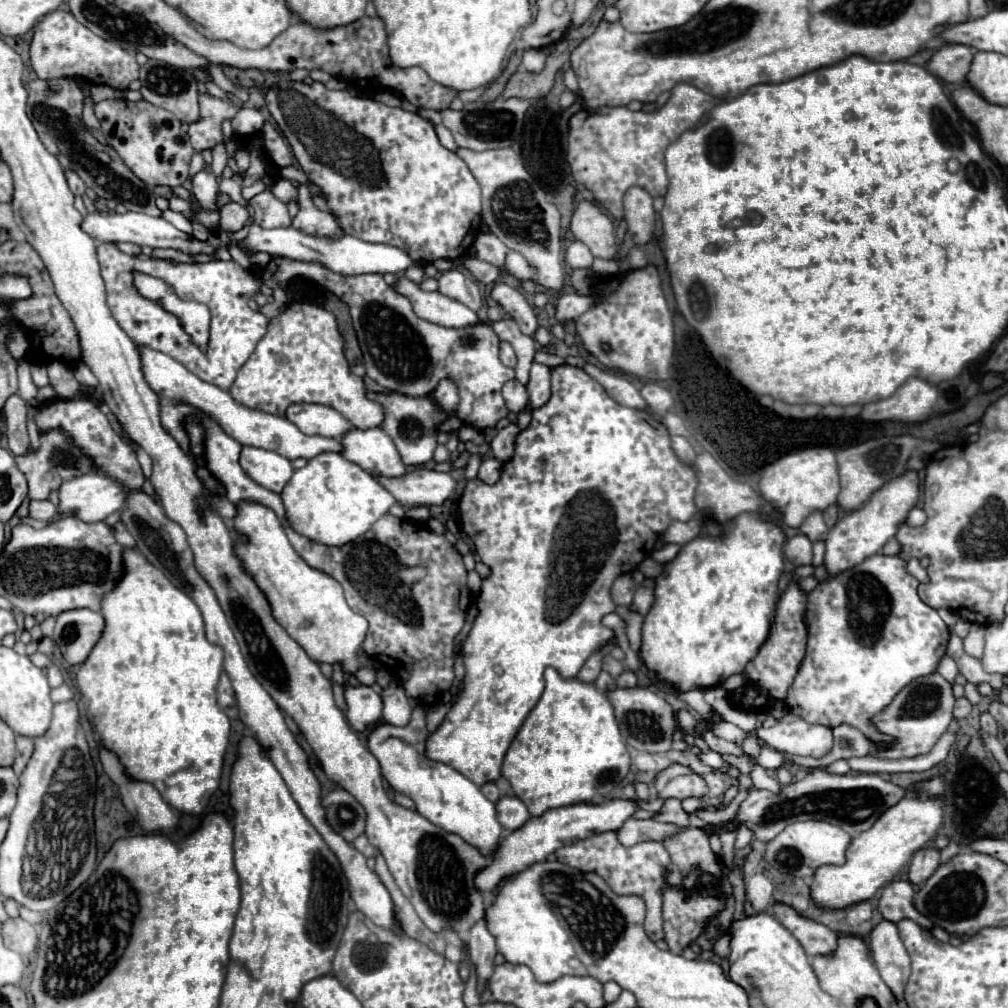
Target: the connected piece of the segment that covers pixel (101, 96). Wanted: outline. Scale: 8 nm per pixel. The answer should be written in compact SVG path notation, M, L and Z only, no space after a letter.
M93 84L89 90L89 96L93 102L101 102L101 100L109 100L109 98L123 98L123 92L117 88L107 88L107 86L97 86Z

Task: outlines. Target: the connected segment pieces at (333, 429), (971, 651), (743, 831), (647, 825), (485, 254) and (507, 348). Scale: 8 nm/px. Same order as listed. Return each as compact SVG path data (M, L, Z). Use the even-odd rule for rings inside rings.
M293 404L289 406L287 420L297 424L305 434L317 434L327 438L343 438L353 424L335 408L321 404Z
M971 624L971 630L965 638L965 652L973 658L981 658L983 654L983 634L985 634L985 626L981 624Z
M741 824L739 830L737 830L737 842L735 842L735 848L745 848L745 844L751 844L751 840L753 840L753 830L751 830L749 826Z
M629 818L621 830L617 830L617 838L623 846L635 846L645 840L665 840L673 836L677 828L673 824L661 824L655 820L635 820Z
M481 232L477 236L475 250L477 250L479 260L485 260L485 262L491 262L497 266L503 266L505 256L509 252L509 248L505 248L505 244L497 236L493 236L491 232Z
M501 342L501 352L499 352L499 358L501 358L501 362L503 362L505 366L509 366L509 368L515 368L515 364L517 364L515 350L513 350L513 348L511 348L511 344L507 344L507 342Z

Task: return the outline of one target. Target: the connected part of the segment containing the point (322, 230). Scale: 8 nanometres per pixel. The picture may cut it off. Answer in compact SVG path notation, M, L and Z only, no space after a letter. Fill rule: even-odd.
M299 188L299 214L293 218L293 228L313 236L339 236L341 228L331 212L321 212L309 194L309 188Z

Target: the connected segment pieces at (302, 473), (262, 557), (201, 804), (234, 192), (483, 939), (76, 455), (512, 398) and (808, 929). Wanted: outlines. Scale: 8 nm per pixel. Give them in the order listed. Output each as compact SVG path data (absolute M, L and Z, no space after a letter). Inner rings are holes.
M335 452L315 456L305 468L295 470L293 478L283 488L281 498L293 528L311 540L329 546L353 542L395 504L393 494L383 488L369 472Z
M239 504L237 508L239 516L235 518L235 528L249 538L247 544L237 544L237 556L265 592L275 620L315 662L341 664L345 674L355 674L365 668L369 656L361 644L367 636L369 622L347 606L341 584L333 576L311 568L295 552L273 510L261 504Z
M131 548L125 550L125 564L129 564L129 576L121 580L117 592L109 592L101 602L105 632L89 654L89 660L79 666L77 686L89 702L97 740L117 754L125 774L131 780L153 784L171 808L199 816L221 782L223 758L229 744L231 724L217 704L217 682L225 672L225 652L209 644L197 604L173 586L159 568L153 568Z
M233 176L231 180L223 178L221 180L221 192L231 194L231 200L235 200L235 202L243 202L243 196L241 196L241 178L239 176Z
M481 920L477 922L469 934L467 934L467 948L469 948L469 958L477 966L477 976L479 976L479 992L483 992L483 984L493 972L493 960L497 956L497 942L495 936L487 930L487 922Z
M61 428L43 430L39 434L39 442L41 442L39 448L29 446L27 454L15 456L17 466L21 468L21 472L25 474L27 482L29 482L29 498L31 500L49 500L49 494L59 490L63 482L99 470L95 460L89 454L85 454L77 444L73 444L73 440Z
M509 380L505 386L503 386L503 398L505 398L505 404L511 412L521 412L527 404L527 390L521 382L517 380Z
M775 904L773 914L799 940L799 944L803 946L803 950L809 958L829 956L837 950L839 934L829 930L827 926L817 924L813 920L807 920L801 914L797 914L793 908L783 906L783 904Z

